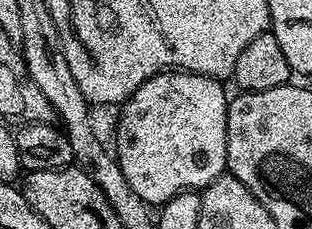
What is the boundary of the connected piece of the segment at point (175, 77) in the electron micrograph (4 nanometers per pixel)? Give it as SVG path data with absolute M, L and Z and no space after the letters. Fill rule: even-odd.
M168 69L160 71L159 74L149 77L133 94L122 104L119 115L119 124L115 127L115 148L113 154L119 161L121 173L125 173L125 181L141 201L149 205L162 205L168 203L173 196L182 191L193 191L208 187L212 181L219 175L227 171L227 104L229 94L222 82L218 79L211 79L208 75L198 75L192 71L180 71L178 69Z

